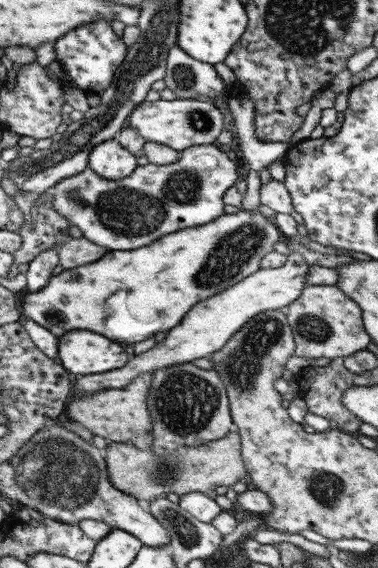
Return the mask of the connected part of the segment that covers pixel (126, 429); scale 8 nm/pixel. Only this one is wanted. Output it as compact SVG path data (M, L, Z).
M141 373L141 376L133 378L125 388L111 388L111 390L101 390L91 396L73 396L66 404L67 416L69 420L73 418L87 430L91 430L93 435L101 436L107 442L117 442L131 444L135 448L147 449L152 439L149 422L149 412L145 408L145 394L151 382L151 373Z

